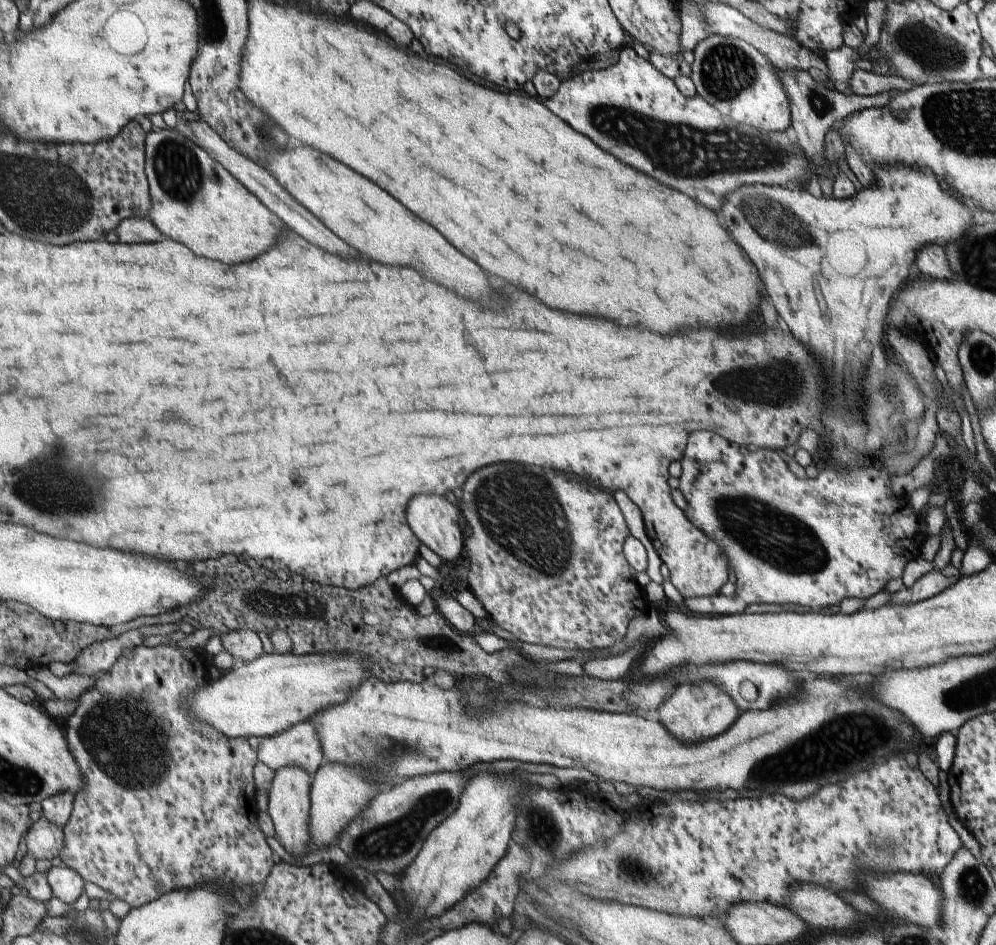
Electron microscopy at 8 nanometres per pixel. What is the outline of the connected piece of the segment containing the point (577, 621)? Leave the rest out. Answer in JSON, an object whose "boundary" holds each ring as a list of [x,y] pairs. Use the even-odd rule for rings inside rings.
{"boundary":[[[492,464],[482,468],[482,472],[474,472],[470,476],[470,484],[462,488],[462,514],[466,517],[467,524],[472,527],[472,532],[465,542],[470,571],[468,575],[468,588],[478,597],[488,613],[488,619],[495,622],[500,628],[514,634],[520,642],[528,644],[541,644],[542,646],[554,646],[562,650],[591,651],[592,649],[605,649],[620,641],[626,634],[628,622],[634,616],[646,614],[648,602],[644,587],[640,588],[636,580],[630,576],[630,566],[622,553],[624,540],[629,536],[629,530],[619,509],[618,503],[612,498],[610,491],[604,492],[600,488],[594,488],[586,484],[584,480],[568,480],[562,472],[548,470],[548,468],[536,468],[536,466],[522,466],[522,464]]]}

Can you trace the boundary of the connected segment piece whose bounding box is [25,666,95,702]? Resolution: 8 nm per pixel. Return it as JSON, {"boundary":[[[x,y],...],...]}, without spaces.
{"boundary":[[[48,666],[28,668],[25,671],[30,678],[41,682],[50,693],[54,693],[55,698],[59,698],[62,702],[79,700],[81,695],[92,688],[95,683],[95,677],[81,677],[74,674],[57,678],[49,671]]]}

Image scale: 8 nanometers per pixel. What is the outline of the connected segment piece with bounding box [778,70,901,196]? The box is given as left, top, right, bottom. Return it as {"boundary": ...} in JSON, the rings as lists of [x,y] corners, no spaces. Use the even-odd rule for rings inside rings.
{"boundary":[[[778,70],[778,72],[780,72],[781,80],[784,82],[785,91],[788,93],[791,106],[791,125],[796,131],[799,145],[803,148],[808,160],[813,163],[815,170],[819,171],[817,175],[820,177],[820,186],[822,186],[824,196],[832,196],[832,182],[835,181],[835,178],[829,173],[829,166],[824,152],[826,133],[832,129],[834,123],[846,120],[849,115],[856,111],[886,106],[901,90],[892,88],[892,90],[881,92],[874,96],[854,93],[846,96],[831,87],[831,85],[825,87],[822,84],[818,84],[812,79],[808,71]]]}

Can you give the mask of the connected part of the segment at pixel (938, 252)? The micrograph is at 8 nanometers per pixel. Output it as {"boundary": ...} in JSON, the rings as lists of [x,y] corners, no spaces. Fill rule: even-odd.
{"boundary":[[[925,246],[919,251],[916,264],[924,276],[931,276],[937,281],[952,281],[957,277],[948,262],[944,246]]]}

